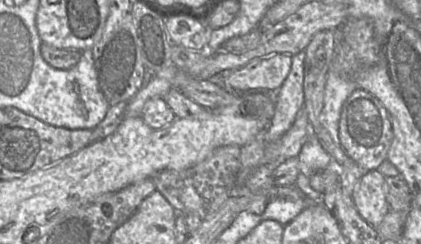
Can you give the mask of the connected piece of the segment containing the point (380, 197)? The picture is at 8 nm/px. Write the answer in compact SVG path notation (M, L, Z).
M378 170L364 172L352 195L359 215L374 228L390 210L385 194L385 178Z

